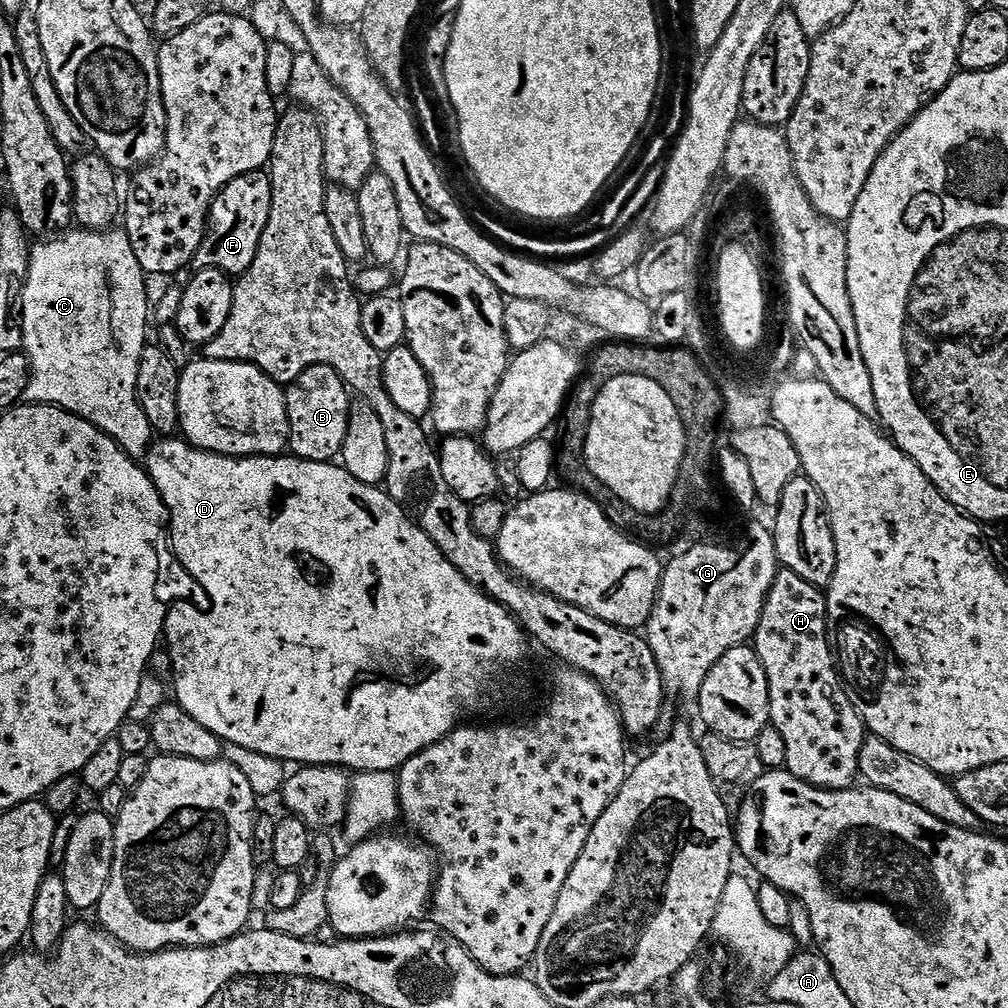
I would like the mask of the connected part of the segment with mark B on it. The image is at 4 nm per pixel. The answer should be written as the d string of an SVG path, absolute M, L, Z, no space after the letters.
M329 364L310 366L287 385L288 431L286 439L292 443L291 451L301 460L313 460L327 464L335 461L343 453L348 437L348 425L352 404L348 401L345 377Z

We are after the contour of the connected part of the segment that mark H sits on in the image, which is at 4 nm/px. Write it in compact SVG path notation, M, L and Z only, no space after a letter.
M785 567L777 571L771 587L776 590L776 604L774 608L767 604L761 612L759 625L752 636L752 648L766 670L769 723L784 738L785 765L792 776L819 788L840 791L853 787L859 777L861 750L868 731L859 703L854 702L862 696L859 681L852 678L847 684L839 669L842 660L834 650L836 632L829 615L827 595L823 589L814 587Z

